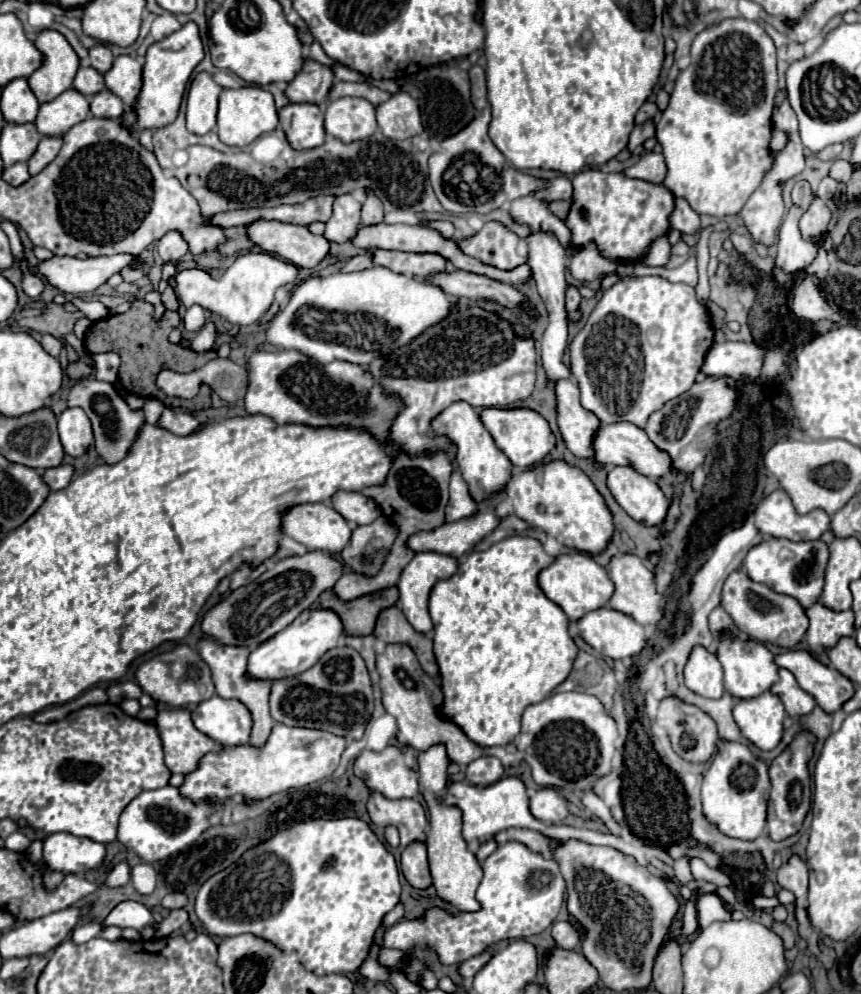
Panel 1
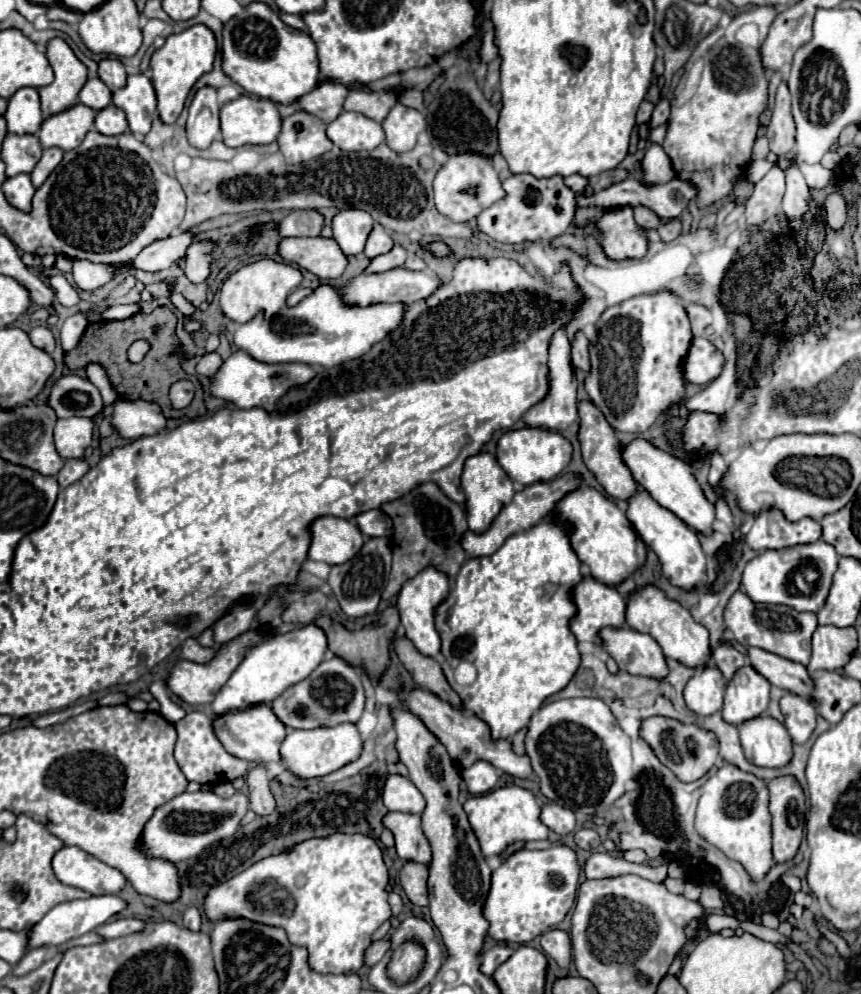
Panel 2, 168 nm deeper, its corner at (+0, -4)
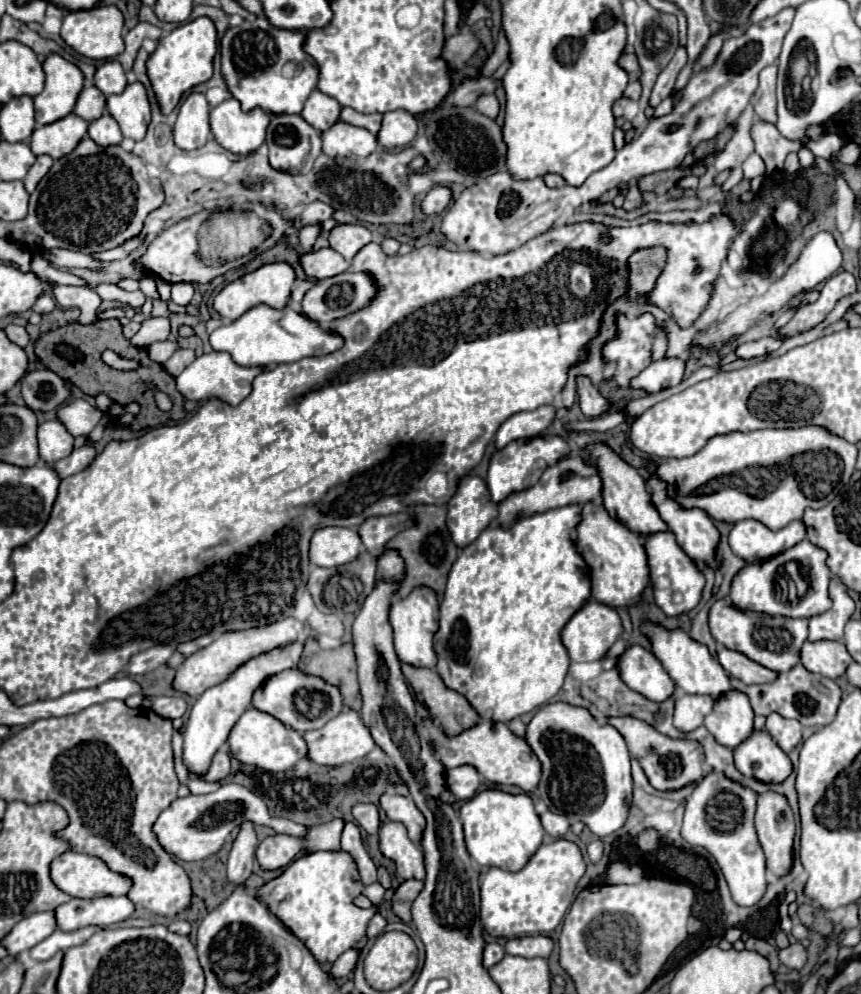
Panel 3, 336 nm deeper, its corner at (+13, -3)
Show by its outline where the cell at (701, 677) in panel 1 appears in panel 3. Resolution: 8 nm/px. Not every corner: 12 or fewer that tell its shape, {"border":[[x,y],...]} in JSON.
{"border":[[710,695],[676,699],[674,725],[692,731],[712,711]]}

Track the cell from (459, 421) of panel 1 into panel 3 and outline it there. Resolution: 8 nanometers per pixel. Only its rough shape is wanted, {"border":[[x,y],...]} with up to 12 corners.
{"border":[[466,475],[448,501],[448,529],[470,545],[498,509],[486,481]]}

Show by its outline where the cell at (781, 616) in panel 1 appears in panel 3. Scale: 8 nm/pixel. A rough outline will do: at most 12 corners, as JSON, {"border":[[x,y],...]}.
{"border":[[710,607],[712,637],[784,673],[800,663],[806,619]]}

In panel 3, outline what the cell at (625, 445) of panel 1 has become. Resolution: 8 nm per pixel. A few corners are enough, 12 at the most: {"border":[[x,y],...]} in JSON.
{"border":[[646,479],[654,507],[694,563],[716,565],[720,533],[706,511],[670,503],[662,479]]}

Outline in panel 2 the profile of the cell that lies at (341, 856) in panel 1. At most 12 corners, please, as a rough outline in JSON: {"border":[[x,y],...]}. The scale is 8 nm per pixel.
{"border":[[363,834],[263,858],[205,898],[209,920],[285,928],[323,974],[357,972],[391,918]]}

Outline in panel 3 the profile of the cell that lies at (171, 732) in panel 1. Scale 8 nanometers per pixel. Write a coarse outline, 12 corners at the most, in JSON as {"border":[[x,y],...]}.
{"border":[[216,751],[204,775],[188,773],[190,779],[222,781],[230,773],[230,755]]}

